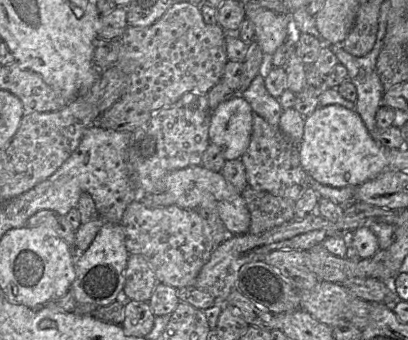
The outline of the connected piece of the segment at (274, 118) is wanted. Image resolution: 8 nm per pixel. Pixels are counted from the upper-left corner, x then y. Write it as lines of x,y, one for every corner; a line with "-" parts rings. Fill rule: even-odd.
259,73
250,86
240,93
250,104
254,113
265,119
270,125
279,127
280,117
284,111
279,99
271,96
265,87
265,81

